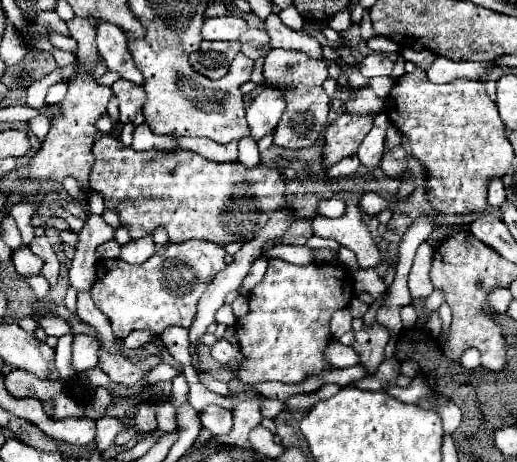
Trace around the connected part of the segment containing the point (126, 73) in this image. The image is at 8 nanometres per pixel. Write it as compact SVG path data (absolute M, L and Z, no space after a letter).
M101 22L97 28L97 50L109 70L117 72L125 80L131 80L133 84L143 86L143 76L135 68L127 40L119 28Z

